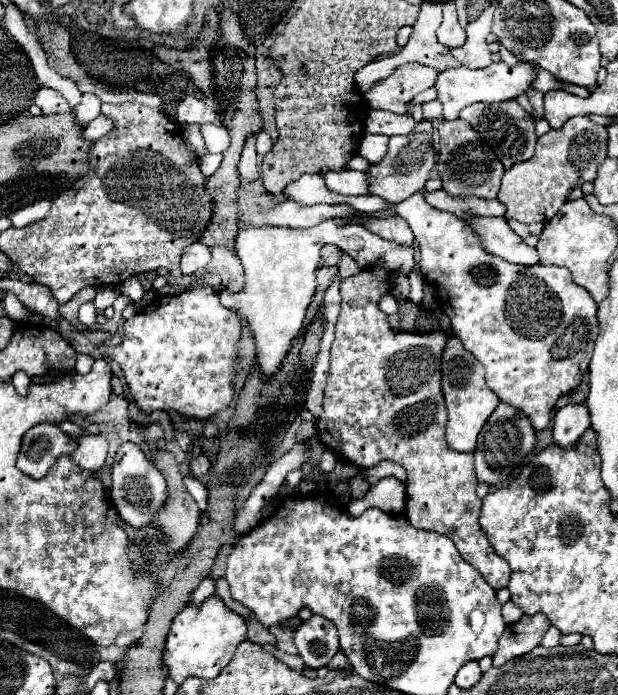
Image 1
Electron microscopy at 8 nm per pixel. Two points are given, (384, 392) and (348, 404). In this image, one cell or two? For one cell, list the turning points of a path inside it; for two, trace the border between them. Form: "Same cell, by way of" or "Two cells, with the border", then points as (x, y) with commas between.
Same cell, by way of (368, 397), (352, 400)

